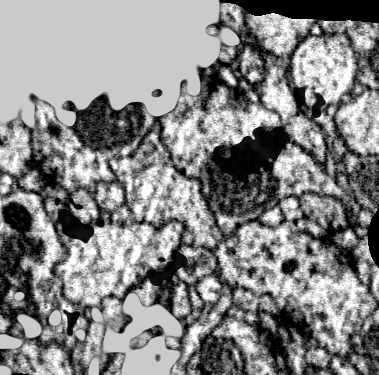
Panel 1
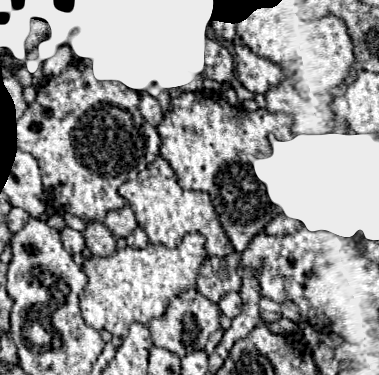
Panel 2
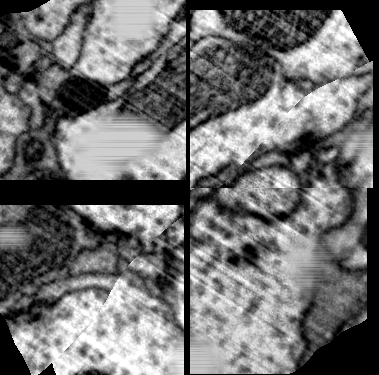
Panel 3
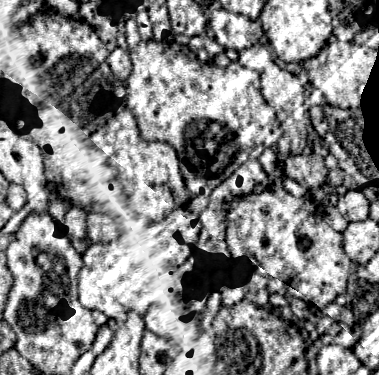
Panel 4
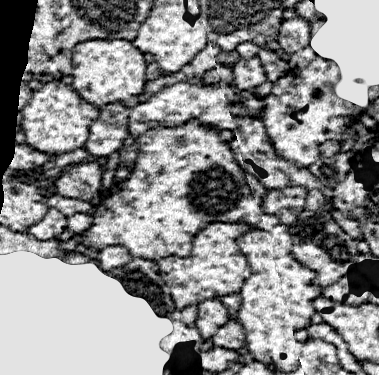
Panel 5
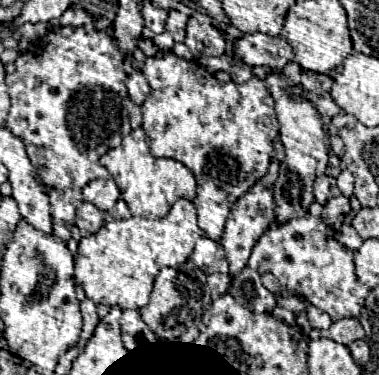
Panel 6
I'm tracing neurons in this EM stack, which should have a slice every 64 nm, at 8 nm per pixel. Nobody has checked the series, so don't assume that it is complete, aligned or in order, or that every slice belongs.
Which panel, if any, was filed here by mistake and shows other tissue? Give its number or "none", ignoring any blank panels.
3

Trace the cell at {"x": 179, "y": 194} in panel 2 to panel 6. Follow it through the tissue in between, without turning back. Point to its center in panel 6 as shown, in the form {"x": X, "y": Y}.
{"x": 149, "y": 186}

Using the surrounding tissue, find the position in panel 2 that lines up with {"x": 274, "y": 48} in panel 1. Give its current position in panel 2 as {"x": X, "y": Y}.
{"x": 271, "y": 55}

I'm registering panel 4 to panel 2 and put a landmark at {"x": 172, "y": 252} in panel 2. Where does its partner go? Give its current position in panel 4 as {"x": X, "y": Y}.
{"x": 160, "y": 223}

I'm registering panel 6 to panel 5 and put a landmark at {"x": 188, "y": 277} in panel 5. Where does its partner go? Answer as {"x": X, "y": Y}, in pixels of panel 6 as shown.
{"x": 134, "y": 161}

